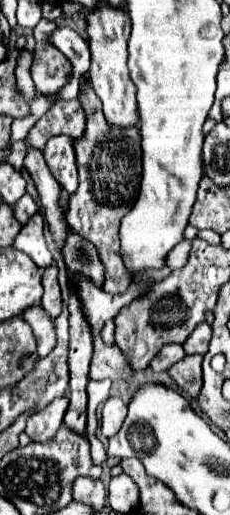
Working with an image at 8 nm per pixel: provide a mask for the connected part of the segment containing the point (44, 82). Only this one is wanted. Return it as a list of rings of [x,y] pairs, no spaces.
[[[36,42],[30,68],[36,92],[58,92],[66,84],[70,70],[72,64],[68,62],[68,58],[64,58],[64,54],[60,54],[60,50],[56,50],[52,44]]]

